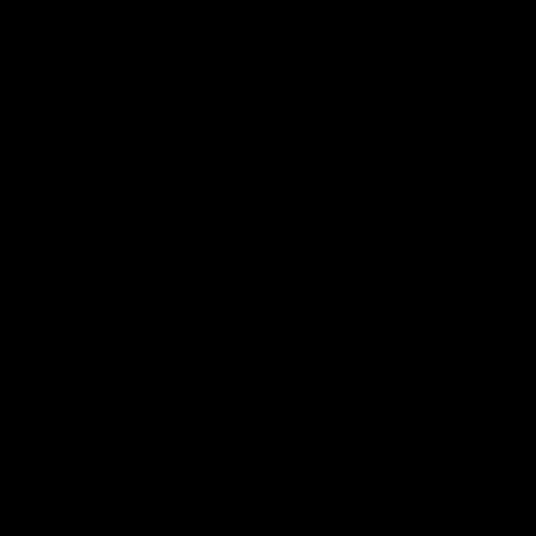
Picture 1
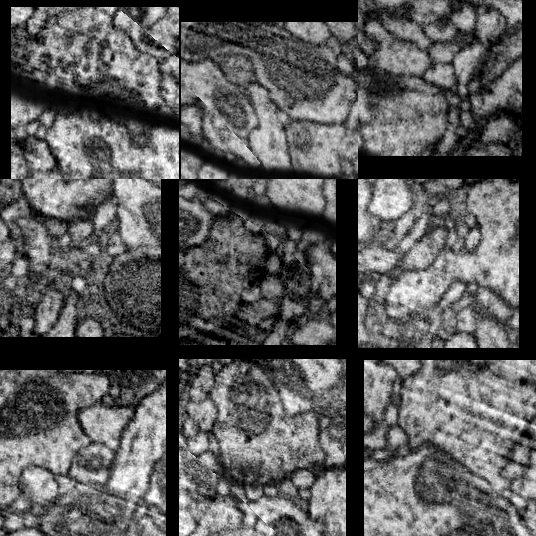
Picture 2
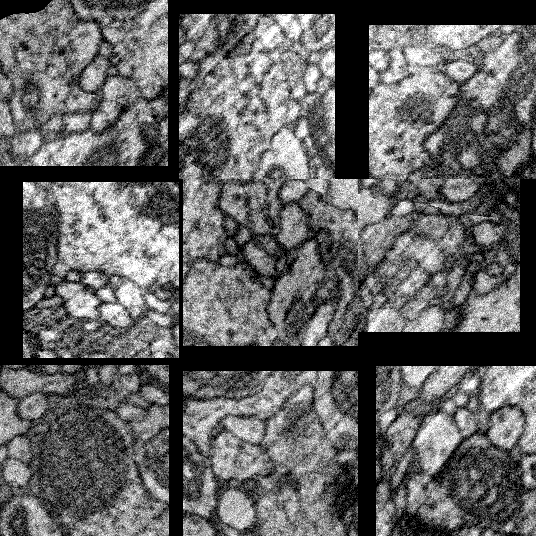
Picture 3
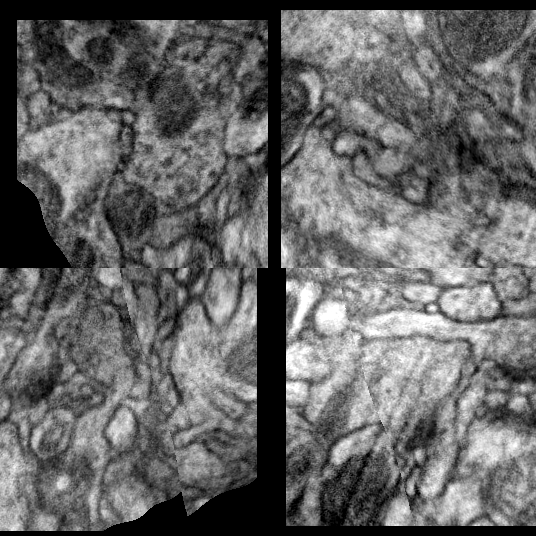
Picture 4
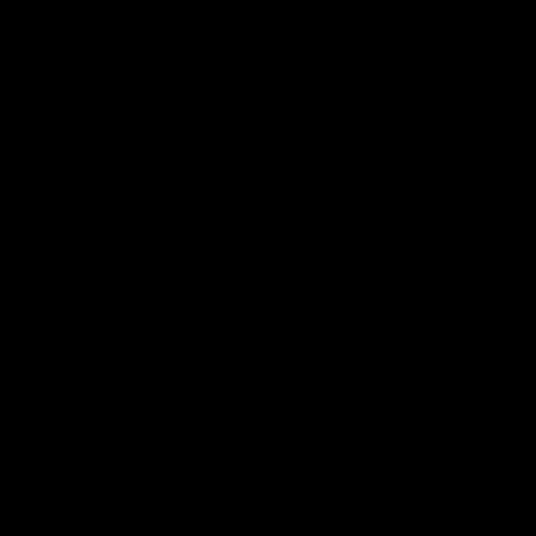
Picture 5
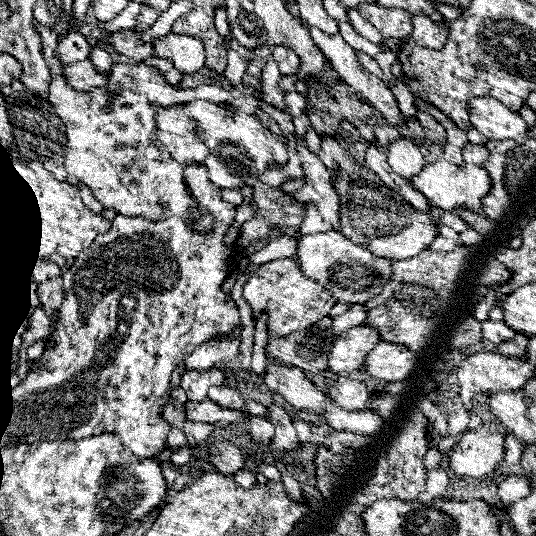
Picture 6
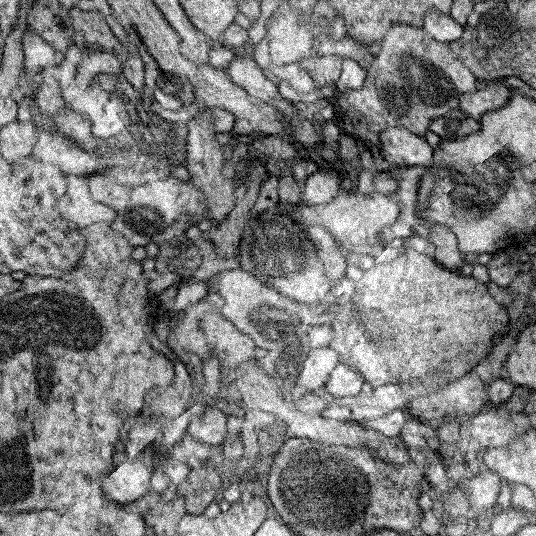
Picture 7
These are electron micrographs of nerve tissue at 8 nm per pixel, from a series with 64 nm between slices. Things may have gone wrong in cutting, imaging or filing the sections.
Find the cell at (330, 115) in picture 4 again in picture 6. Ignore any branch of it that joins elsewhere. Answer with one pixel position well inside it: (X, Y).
(206, 413)

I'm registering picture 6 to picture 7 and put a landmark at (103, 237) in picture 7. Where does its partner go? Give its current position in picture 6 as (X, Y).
(196, 171)

